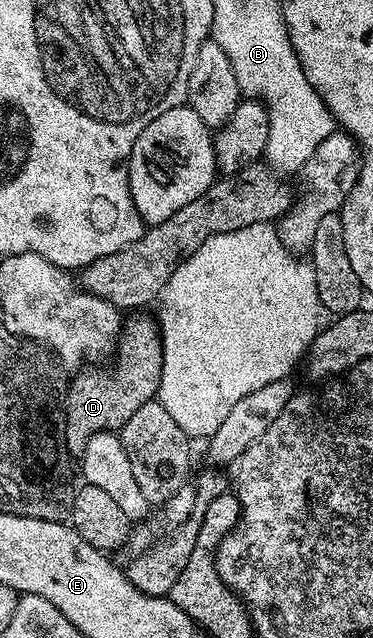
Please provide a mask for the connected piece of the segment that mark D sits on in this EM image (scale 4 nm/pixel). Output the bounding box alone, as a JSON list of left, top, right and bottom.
[65,314,163,457]

